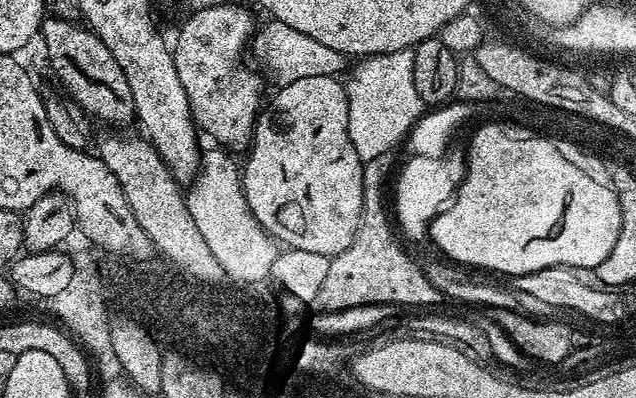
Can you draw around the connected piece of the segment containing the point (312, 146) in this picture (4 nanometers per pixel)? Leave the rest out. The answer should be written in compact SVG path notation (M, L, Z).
M316 76L299 78L299 82L282 84L276 91L277 93L270 100L268 97L267 103L257 117L257 125L253 128L253 143L249 145L247 155L244 157L245 164L243 160L241 185L247 198L247 206L253 217L260 222L261 227L273 237L274 241L282 245L285 243L286 249L311 250L311 254L323 254L332 258L347 250L347 246L351 246L361 225L363 214L363 161L359 158L359 154L355 154L355 146L349 137L349 99L345 93L345 84L335 76Z

